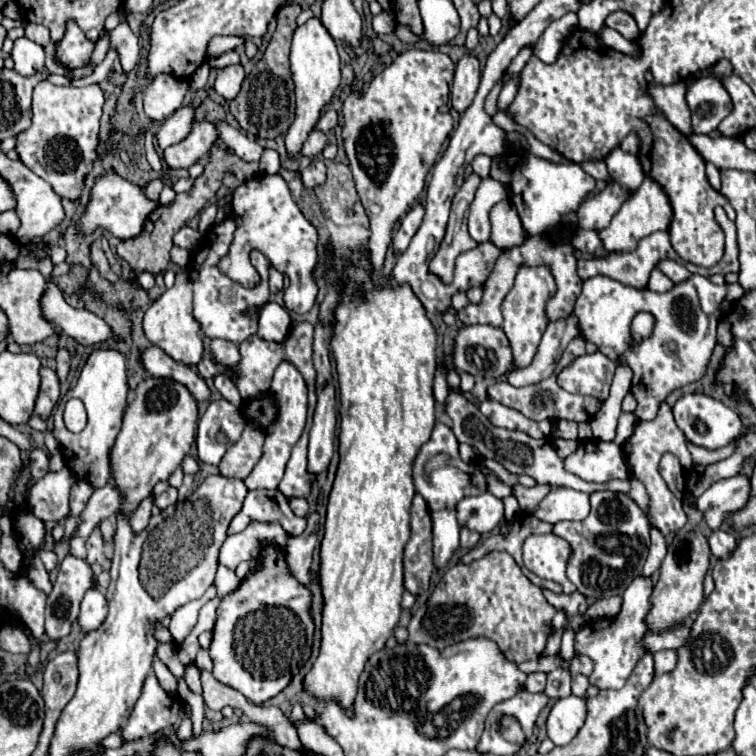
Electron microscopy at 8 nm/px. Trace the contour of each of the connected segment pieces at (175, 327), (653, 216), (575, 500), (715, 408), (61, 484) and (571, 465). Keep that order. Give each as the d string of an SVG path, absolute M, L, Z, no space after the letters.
M184 270L176 272L174 286L166 290L158 300L154 300L150 308L144 312L142 328L144 328L144 336L152 344L160 346L174 360L188 364L188 366L194 366L200 362L204 346L200 338L200 326L196 324L196 320L192 320L192 284Z
M646 178L642 182L642 186L634 194L630 194L630 198L622 204L618 214L612 218L610 226L598 232L598 238L602 240L602 246L608 252L632 252L632 250L636 250L636 246L642 238L646 238L658 230L668 230L670 218L672 218L672 206L668 202L668 196L654 180Z
M554 488L534 510L538 520L556 524L560 520L582 520L590 510L590 496L572 488Z
M688 394L682 396L676 404L674 404L674 418L678 428L684 432L684 436L688 438L688 442L702 446L706 450L716 450L722 448L726 444L730 444L734 438L740 436L742 432L742 424L740 418L734 410L730 410L728 406L724 406L722 402L704 396L704 394Z
M68 468L48 472L30 486L28 510L42 522L62 522L68 516L68 494L76 482Z
M580 440L574 454L564 458L564 468L590 482L608 482L612 478L628 480L622 448L614 442Z

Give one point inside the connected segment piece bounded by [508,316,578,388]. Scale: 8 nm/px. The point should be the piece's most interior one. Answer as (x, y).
(558, 334)

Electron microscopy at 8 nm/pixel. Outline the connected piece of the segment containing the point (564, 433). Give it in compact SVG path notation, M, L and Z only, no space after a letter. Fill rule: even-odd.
M556 420L552 428L552 438L566 438L566 440L578 440L578 426L570 420Z

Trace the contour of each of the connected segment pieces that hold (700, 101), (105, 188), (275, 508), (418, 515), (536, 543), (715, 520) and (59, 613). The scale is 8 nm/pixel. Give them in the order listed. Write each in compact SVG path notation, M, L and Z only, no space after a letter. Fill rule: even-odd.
M714 76L698 78L688 88L686 100L688 106L692 108L694 134L712 134L732 110L732 100L728 90Z
M108 170L104 176L98 176L94 186L90 188L90 200L88 206L84 210L84 214L78 220L78 234L80 236L88 236L94 230L102 228L106 232L112 232L112 236L126 240L126 238L134 238L142 232L144 220L148 218L148 214L158 206L158 202L152 202L146 198L144 190L140 186L130 184L128 180L124 180L120 174L116 174L114 170Z
M250 490L244 498L242 510L232 518L228 536L244 530L250 522L276 522L288 536L298 536L306 528L306 518L294 516L288 499L278 490Z
M420 494L414 496L410 508L412 536L404 548L404 588L414 596L430 588L432 564L432 520L430 510Z
M554 534L528 536L524 542L524 566L544 580L558 582L564 588L564 594L572 594L576 590L576 586L566 578L568 556L568 542Z
M742 472L714 482L704 494L692 496L686 494L684 502L694 506L704 514L706 524L712 530L718 530L724 524L724 516L728 512L734 512L736 508L742 508L750 496L750 476L744 476Z
M68 554L56 570L58 574L46 604L46 634L52 640L70 634L70 628L78 616L82 596L96 586L86 560Z

